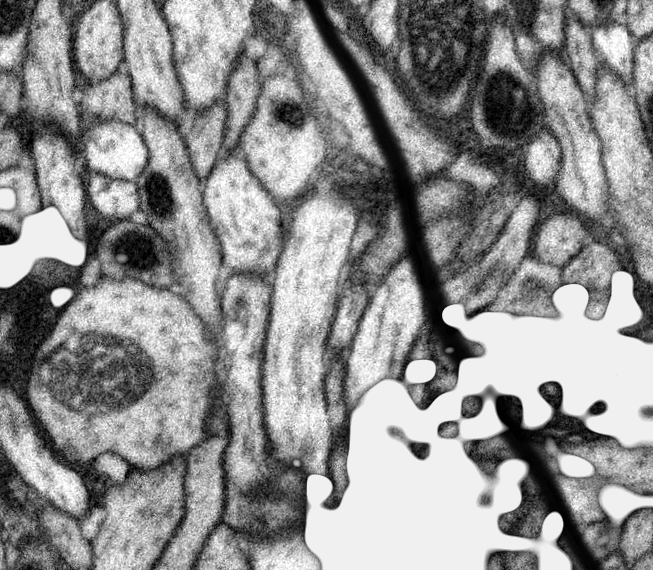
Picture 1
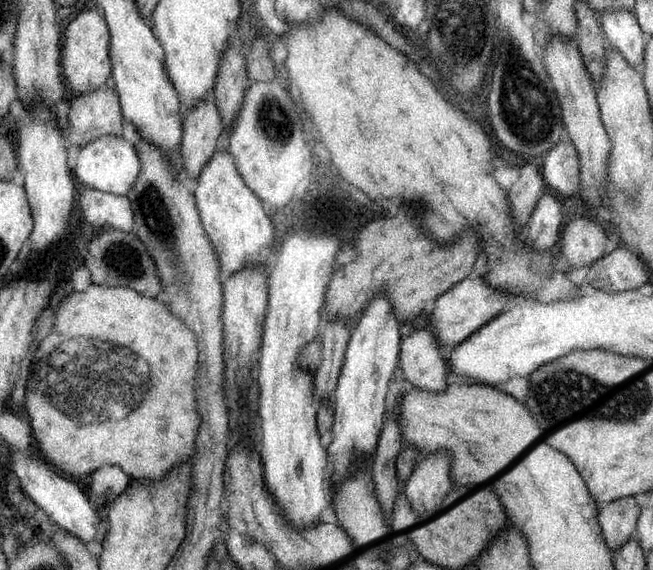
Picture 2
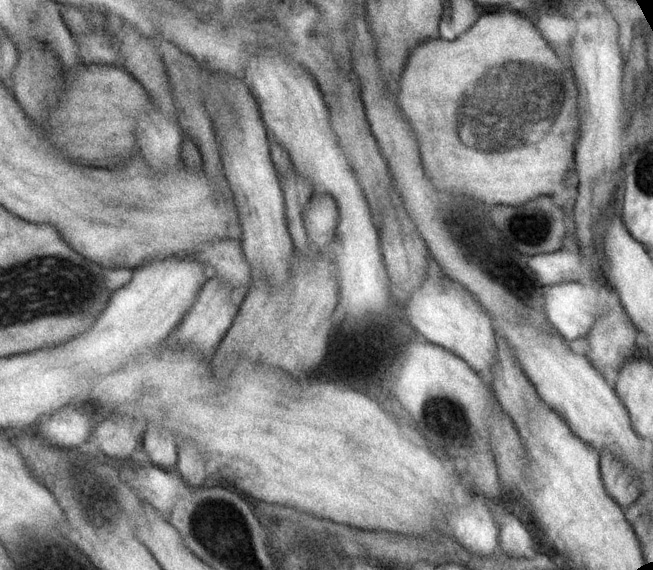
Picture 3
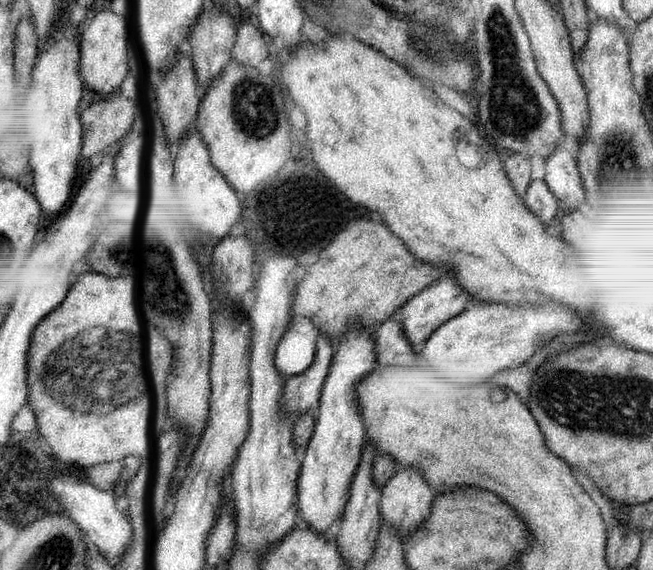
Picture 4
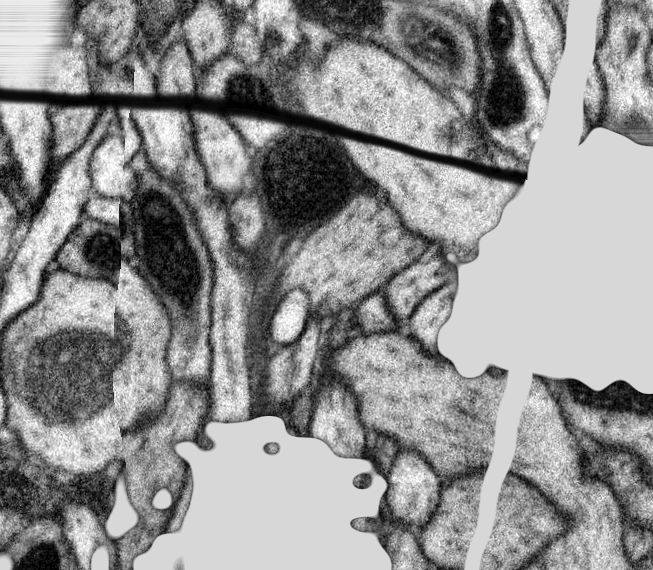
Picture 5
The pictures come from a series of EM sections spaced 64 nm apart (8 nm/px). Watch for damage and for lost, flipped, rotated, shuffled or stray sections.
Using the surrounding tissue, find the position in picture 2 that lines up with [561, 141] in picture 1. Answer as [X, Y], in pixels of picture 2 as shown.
[575, 143]

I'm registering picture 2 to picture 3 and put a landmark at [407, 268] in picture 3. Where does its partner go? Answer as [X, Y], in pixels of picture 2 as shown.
[251, 276]

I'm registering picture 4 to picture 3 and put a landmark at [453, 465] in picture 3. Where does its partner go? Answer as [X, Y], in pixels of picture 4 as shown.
[271, 70]

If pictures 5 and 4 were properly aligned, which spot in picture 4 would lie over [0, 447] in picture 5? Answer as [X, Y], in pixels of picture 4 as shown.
[13, 438]

